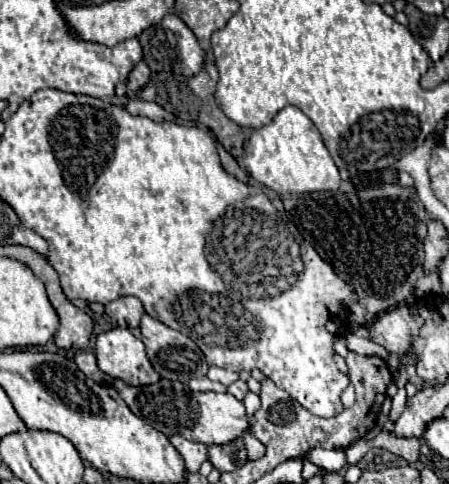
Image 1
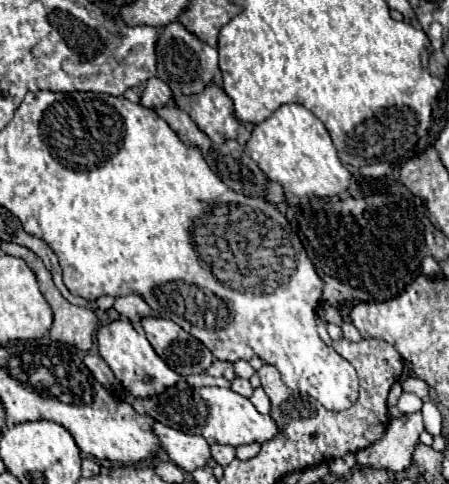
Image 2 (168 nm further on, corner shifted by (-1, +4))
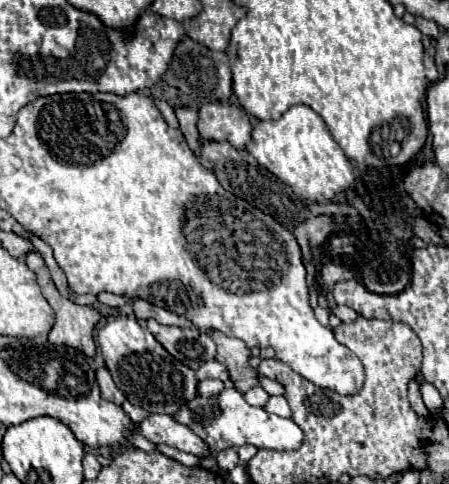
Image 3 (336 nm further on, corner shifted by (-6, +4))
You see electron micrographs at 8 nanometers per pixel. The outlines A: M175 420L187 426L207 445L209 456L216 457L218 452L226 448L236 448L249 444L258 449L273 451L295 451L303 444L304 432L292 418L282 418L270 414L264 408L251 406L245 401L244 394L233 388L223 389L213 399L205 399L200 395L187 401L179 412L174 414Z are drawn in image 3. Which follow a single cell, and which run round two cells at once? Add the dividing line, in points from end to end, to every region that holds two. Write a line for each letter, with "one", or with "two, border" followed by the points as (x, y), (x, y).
A: one

